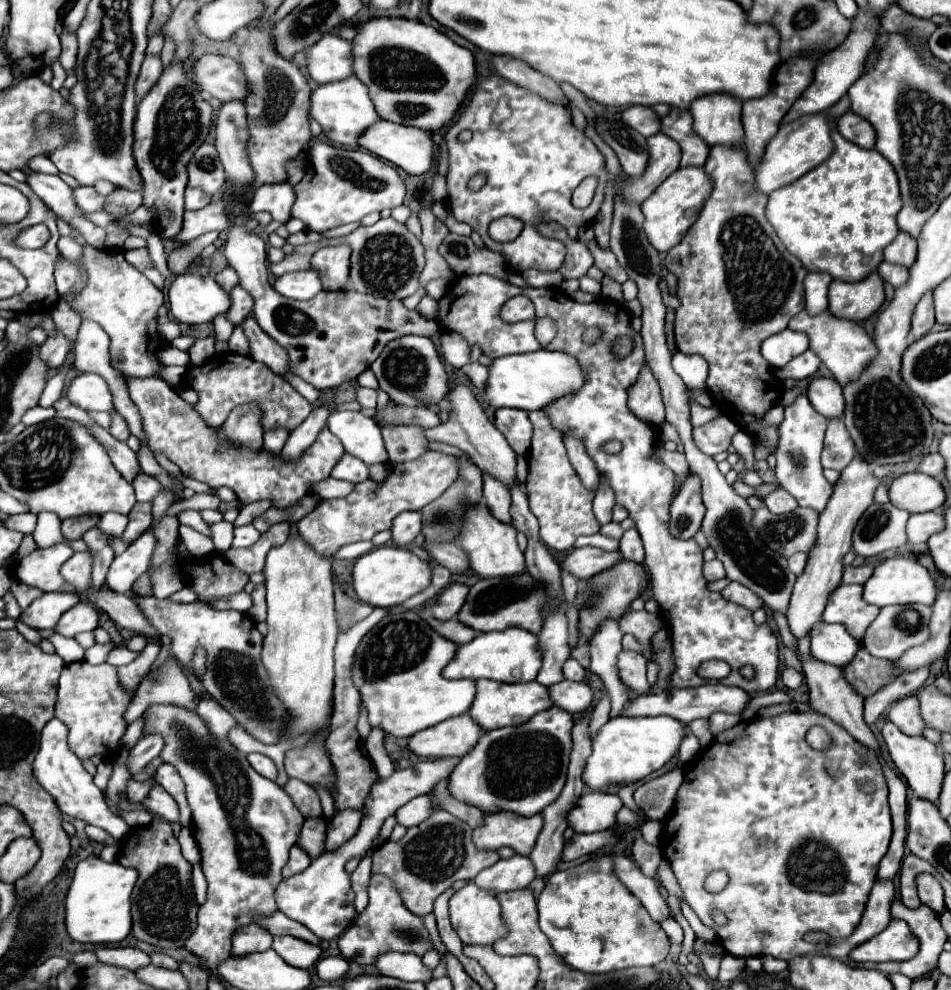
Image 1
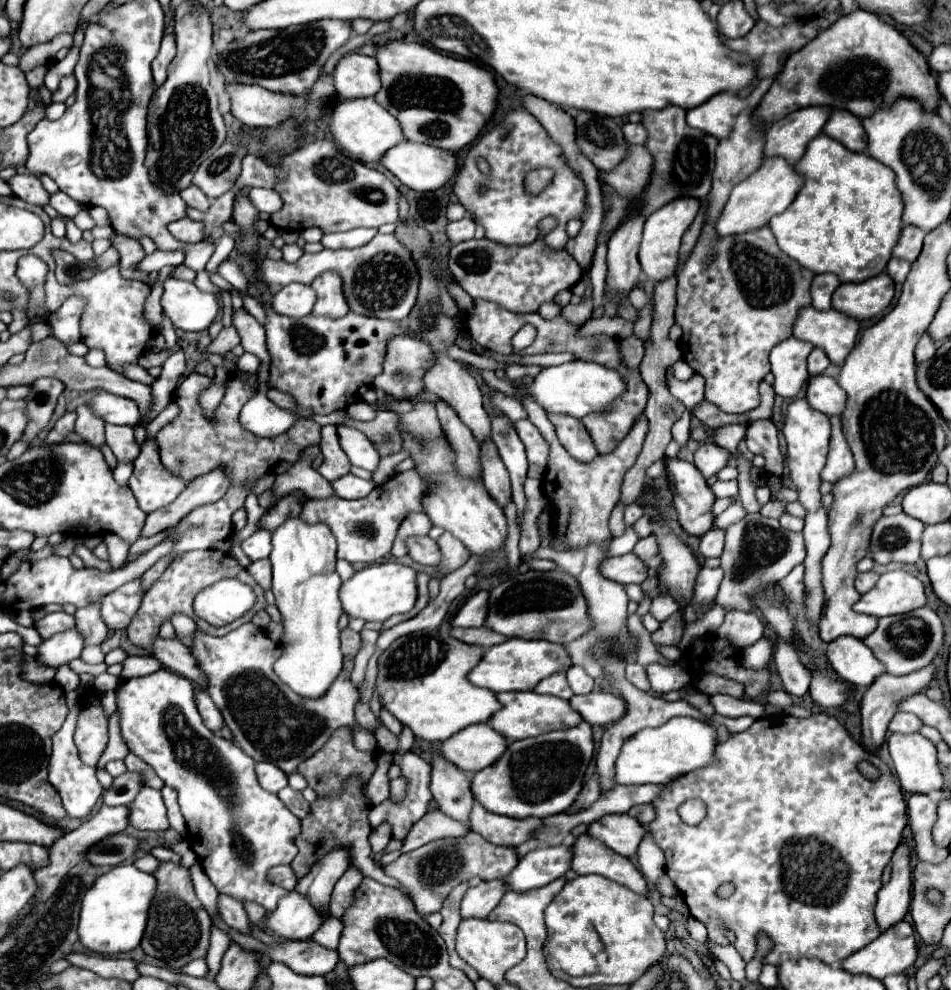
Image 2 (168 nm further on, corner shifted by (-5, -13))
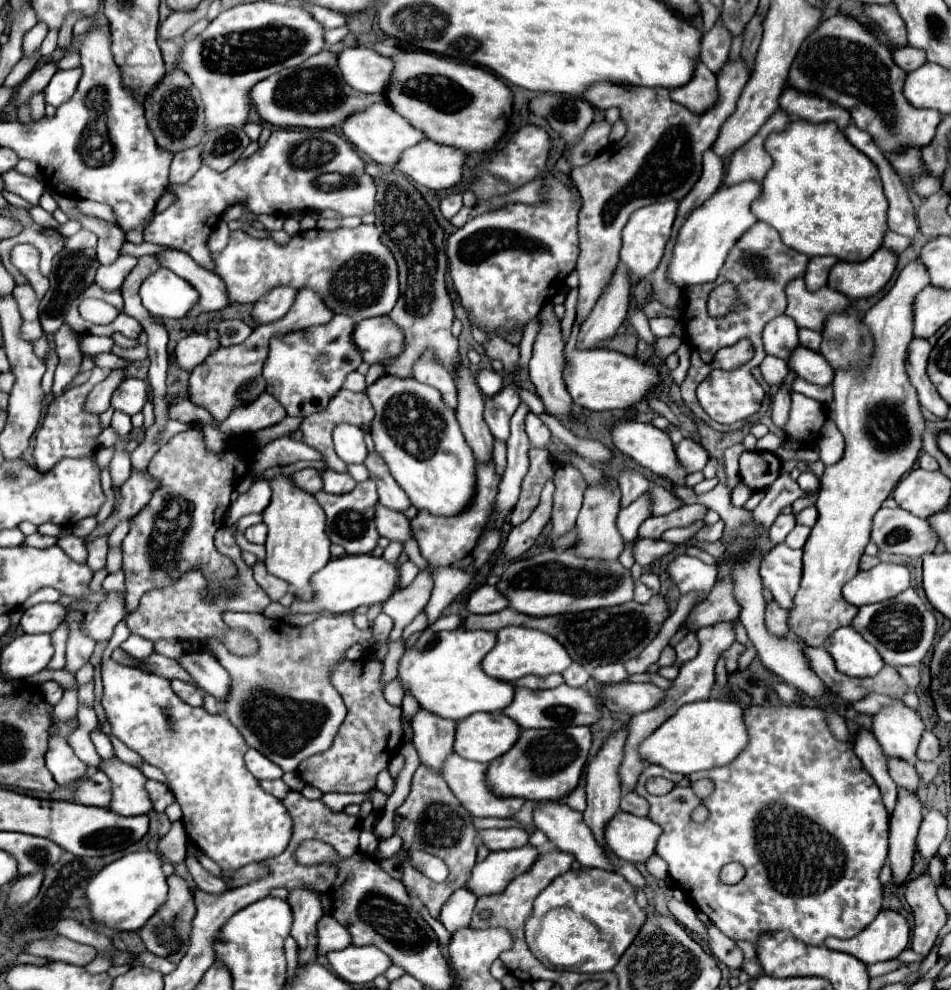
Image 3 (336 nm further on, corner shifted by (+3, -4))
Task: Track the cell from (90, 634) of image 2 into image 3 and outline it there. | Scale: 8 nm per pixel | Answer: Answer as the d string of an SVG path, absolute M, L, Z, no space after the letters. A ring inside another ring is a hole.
M69 613L67 615L67 627L69 627L69 639L67 639L67 665L65 669L71 671L73 675L81 669L85 661L89 661L93 653L93 639L87 635L81 635L81 619L83 615L79 613Z

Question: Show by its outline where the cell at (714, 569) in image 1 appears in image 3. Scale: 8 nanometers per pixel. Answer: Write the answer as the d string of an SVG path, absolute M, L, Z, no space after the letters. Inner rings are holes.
M681 555L675 561L667 565L667 573L671 581L677 585L681 595L687 593L709 593L715 577L717 577L717 567L703 563L697 557Z

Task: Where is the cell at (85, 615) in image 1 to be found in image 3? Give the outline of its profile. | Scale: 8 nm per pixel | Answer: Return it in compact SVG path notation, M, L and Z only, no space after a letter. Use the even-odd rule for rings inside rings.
M49 633L19 635L3 647L1 669L7 679L27 679L47 667L55 653Z

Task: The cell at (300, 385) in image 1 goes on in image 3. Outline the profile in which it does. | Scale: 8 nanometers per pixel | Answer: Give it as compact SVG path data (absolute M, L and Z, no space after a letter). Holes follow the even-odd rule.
M187 335L175 347L175 361L181 369L192 371L207 355L217 351L221 345L217 339L207 335Z

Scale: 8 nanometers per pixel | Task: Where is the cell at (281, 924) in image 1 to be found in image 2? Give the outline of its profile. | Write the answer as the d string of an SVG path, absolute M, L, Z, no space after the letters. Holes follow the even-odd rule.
M219 894L217 906L219 906L219 914L227 922L227 926L231 926L243 934L251 934L251 924L249 924L247 912L243 910L243 904L239 900L235 900L227 894Z

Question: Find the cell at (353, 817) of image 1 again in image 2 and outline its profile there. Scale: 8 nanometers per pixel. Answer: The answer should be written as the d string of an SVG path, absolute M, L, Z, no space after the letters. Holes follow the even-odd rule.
M333 850L321 862L317 862L311 872L297 882L295 892L301 892L309 898L311 906L321 910L323 914L329 910L329 898L333 892L335 882L345 874L349 868L349 852L347 850Z

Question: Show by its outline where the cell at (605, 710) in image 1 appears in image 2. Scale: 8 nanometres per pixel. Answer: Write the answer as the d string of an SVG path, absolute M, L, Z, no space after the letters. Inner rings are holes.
M593 774L591 780L585 784L585 790L577 796L575 804L567 810L567 814L575 814L575 812L581 812L581 810L589 808L593 802L599 800L599 796L601 796L601 792L599 792L599 780L597 780L597 774Z

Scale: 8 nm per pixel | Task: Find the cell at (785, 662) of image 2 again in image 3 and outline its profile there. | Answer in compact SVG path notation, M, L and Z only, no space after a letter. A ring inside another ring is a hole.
M771 601L765 611L765 625L769 627L769 631L773 631L773 635L789 635L789 627L785 619L787 613L775 601Z

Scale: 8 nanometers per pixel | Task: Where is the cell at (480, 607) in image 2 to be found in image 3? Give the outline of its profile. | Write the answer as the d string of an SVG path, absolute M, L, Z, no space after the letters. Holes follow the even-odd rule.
M481 585L477 587L469 599L467 599L467 605L465 609L469 613L477 613L477 615L485 615L485 613L497 613L501 609L507 607L507 599L495 591L495 587L491 585Z

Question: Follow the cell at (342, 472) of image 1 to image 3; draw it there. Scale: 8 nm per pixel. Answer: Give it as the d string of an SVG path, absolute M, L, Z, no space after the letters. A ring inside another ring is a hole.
M321 469L321 479L323 479L323 489L333 495L349 493L357 483L349 473L337 473L333 469Z

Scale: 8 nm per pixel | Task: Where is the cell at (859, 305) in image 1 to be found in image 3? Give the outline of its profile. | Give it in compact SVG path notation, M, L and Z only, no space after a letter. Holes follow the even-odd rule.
M885 247L877 249L863 263L839 261L829 273L829 287L841 291L849 299L863 299L879 293L891 279L897 265L897 255Z

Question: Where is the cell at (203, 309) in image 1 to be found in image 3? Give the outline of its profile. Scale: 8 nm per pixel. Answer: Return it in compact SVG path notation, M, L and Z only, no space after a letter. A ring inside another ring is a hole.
M165 267L143 281L139 295L143 307L163 319L183 319L199 303L199 293Z

